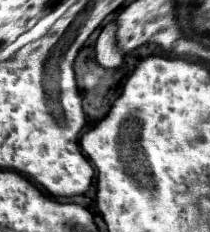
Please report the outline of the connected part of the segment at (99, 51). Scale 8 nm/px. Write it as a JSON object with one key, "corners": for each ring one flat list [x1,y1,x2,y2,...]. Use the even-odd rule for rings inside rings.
{"corners":[[112,21,112,23,108,23,108,25,102,29,102,33,100,33,98,41,96,41,96,55,94,55,94,59,96,59,96,63,102,65,104,69,118,69,118,67,124,63,124,55,122,55,122,51,116,47,116,37,114,37,114,33,116,33,116,25,114,25,114,21]]}

